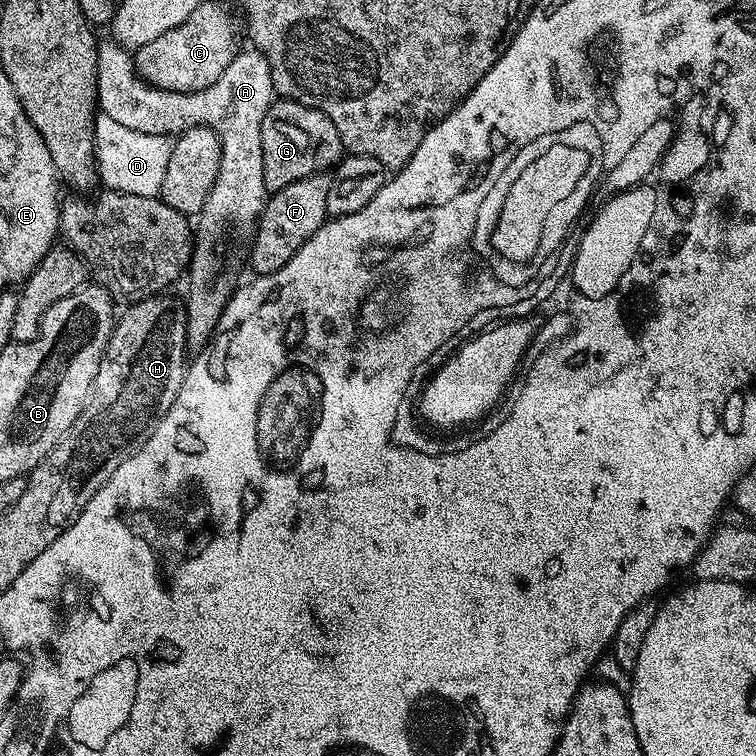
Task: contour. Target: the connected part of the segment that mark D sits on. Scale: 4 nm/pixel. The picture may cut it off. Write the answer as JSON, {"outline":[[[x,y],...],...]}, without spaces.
{"outline":[[[100,114],[96,117],[96,174],[99,183],[105,189],[122,194],[142,194],[159,196],[162,190],[162,178],[166,175],[166,166],[170,162],[173,137],[158,134],[142,134],[138,130],[129,130],[114,122],[114,118]]]}

